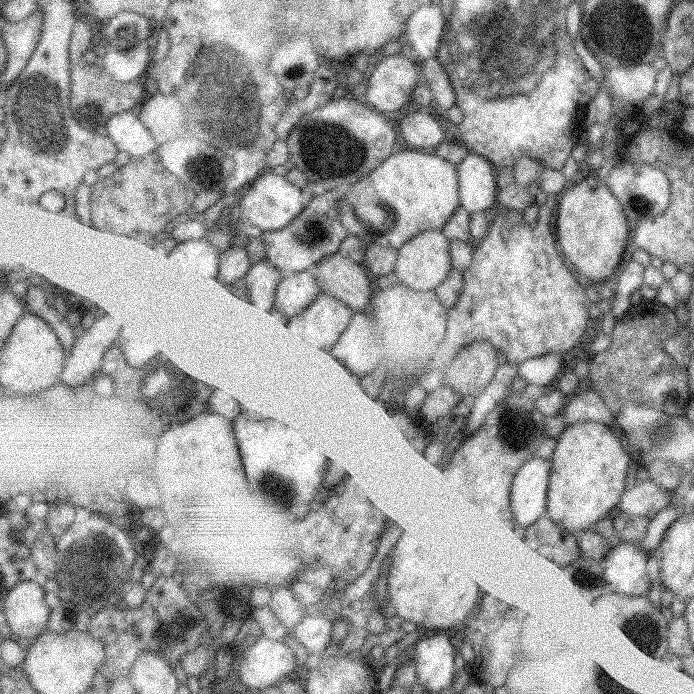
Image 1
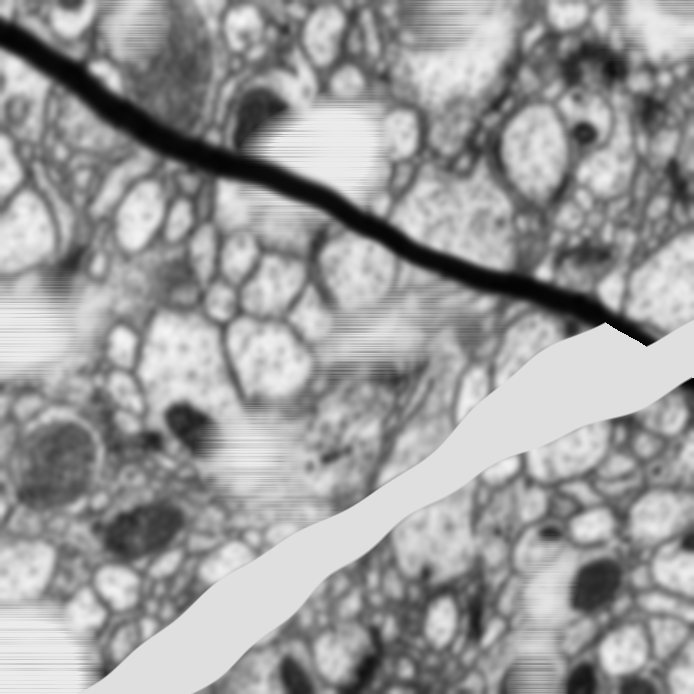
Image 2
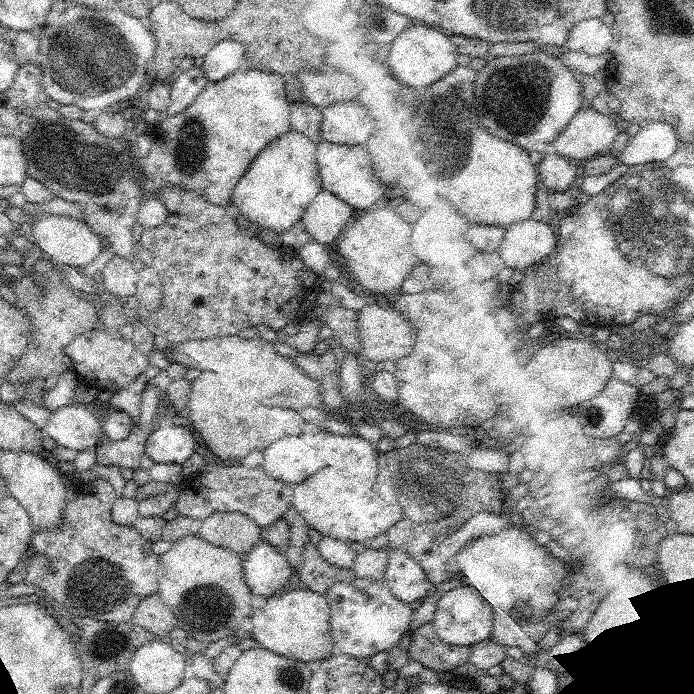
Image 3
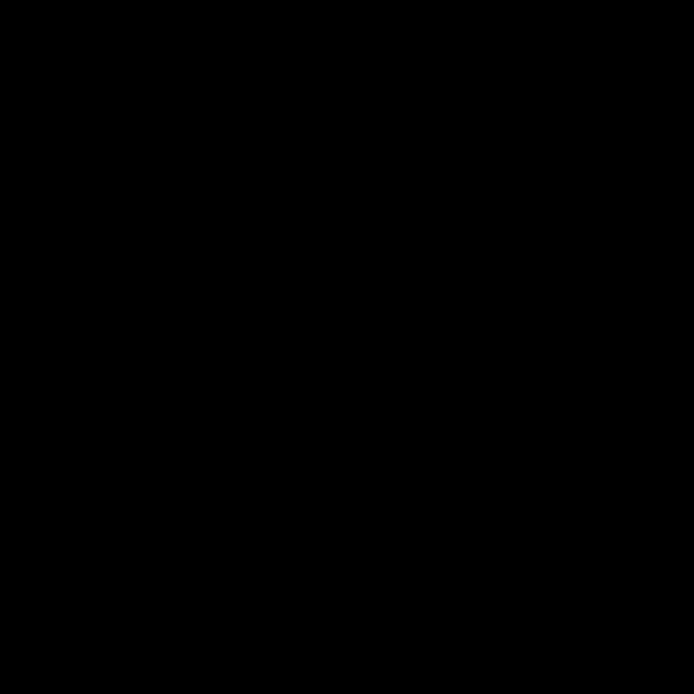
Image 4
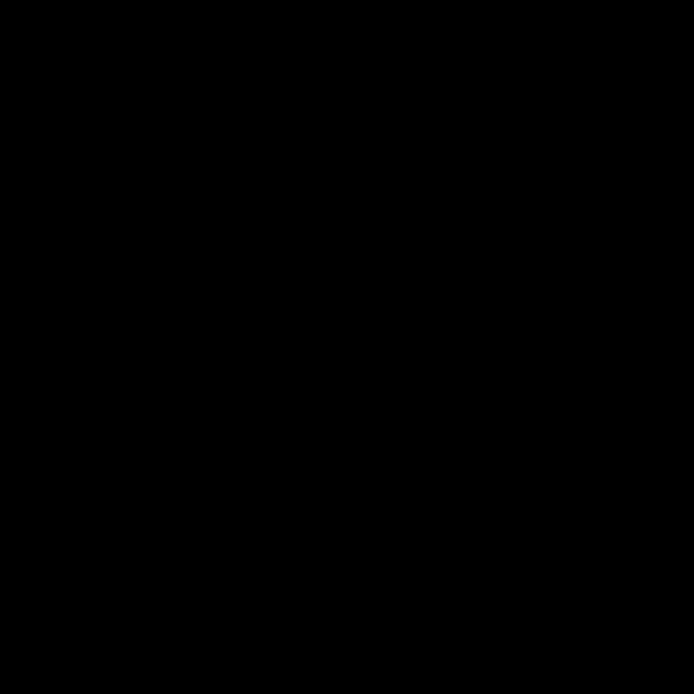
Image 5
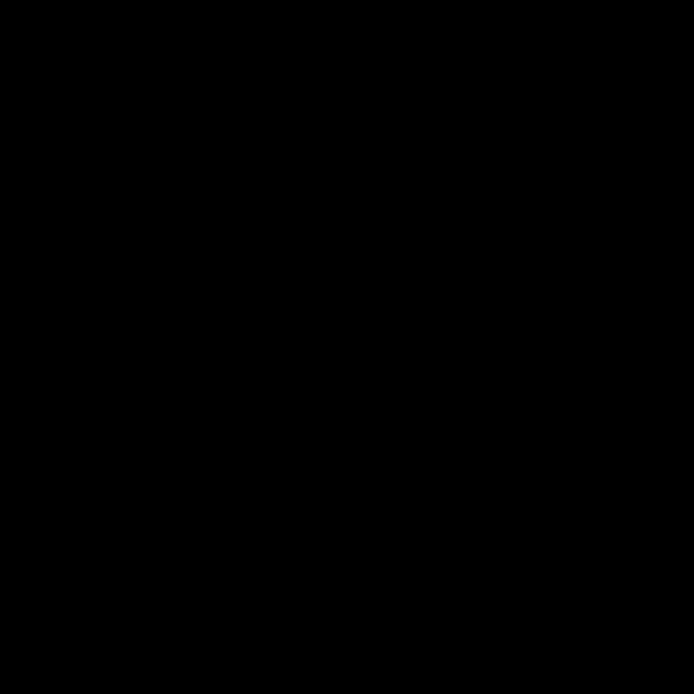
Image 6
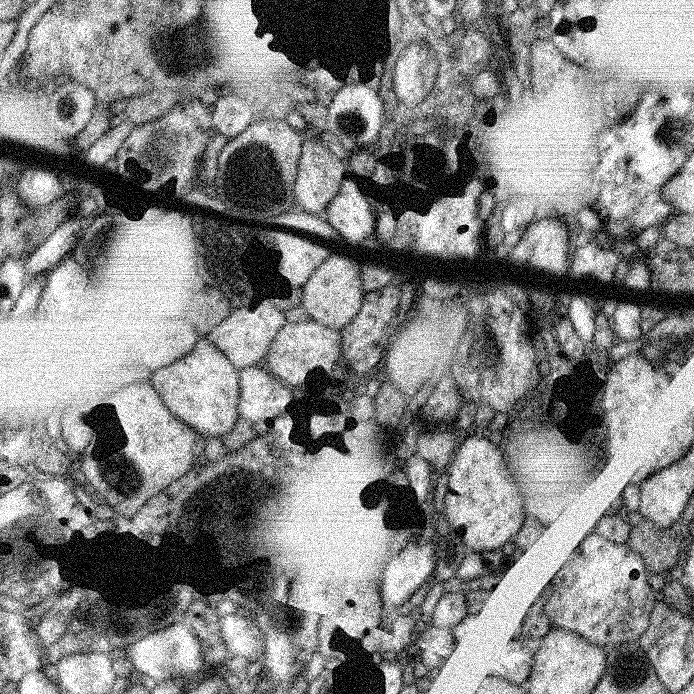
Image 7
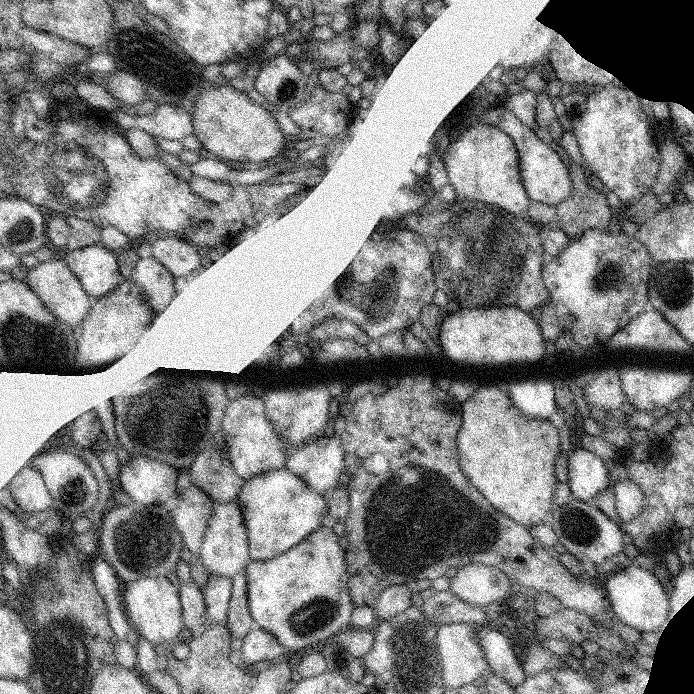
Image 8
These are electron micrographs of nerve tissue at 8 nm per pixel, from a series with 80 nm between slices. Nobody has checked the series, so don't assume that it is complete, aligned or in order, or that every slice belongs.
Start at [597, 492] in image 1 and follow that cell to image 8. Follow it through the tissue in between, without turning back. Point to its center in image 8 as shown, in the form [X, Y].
[491, 344]

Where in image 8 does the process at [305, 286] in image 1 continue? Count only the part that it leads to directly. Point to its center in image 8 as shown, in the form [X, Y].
[225, 547]

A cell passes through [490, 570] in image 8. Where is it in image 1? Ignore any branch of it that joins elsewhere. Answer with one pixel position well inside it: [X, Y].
[314, 633]

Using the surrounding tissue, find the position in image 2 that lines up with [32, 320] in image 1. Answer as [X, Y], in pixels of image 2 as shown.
[31, 193]

